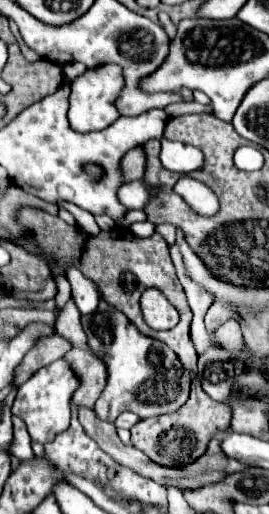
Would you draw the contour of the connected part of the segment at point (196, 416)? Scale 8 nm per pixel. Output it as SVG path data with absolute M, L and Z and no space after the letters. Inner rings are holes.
M195 384L195 388L191 386L191 396L189 396L187 404L183 408L179 408L179 412L157 416L157 418L145 418L145 420L141 420L141 424L133 426L131 428L131 444L135 448L139 448L155 464L163 464L163 466L191 464L199 456L205 454L207 444L213 434L229 430L229 426L231 426L229 412L231 412L231 408L227 404L219 404L219 402L211 400L207 394L203 398L201 386Z

